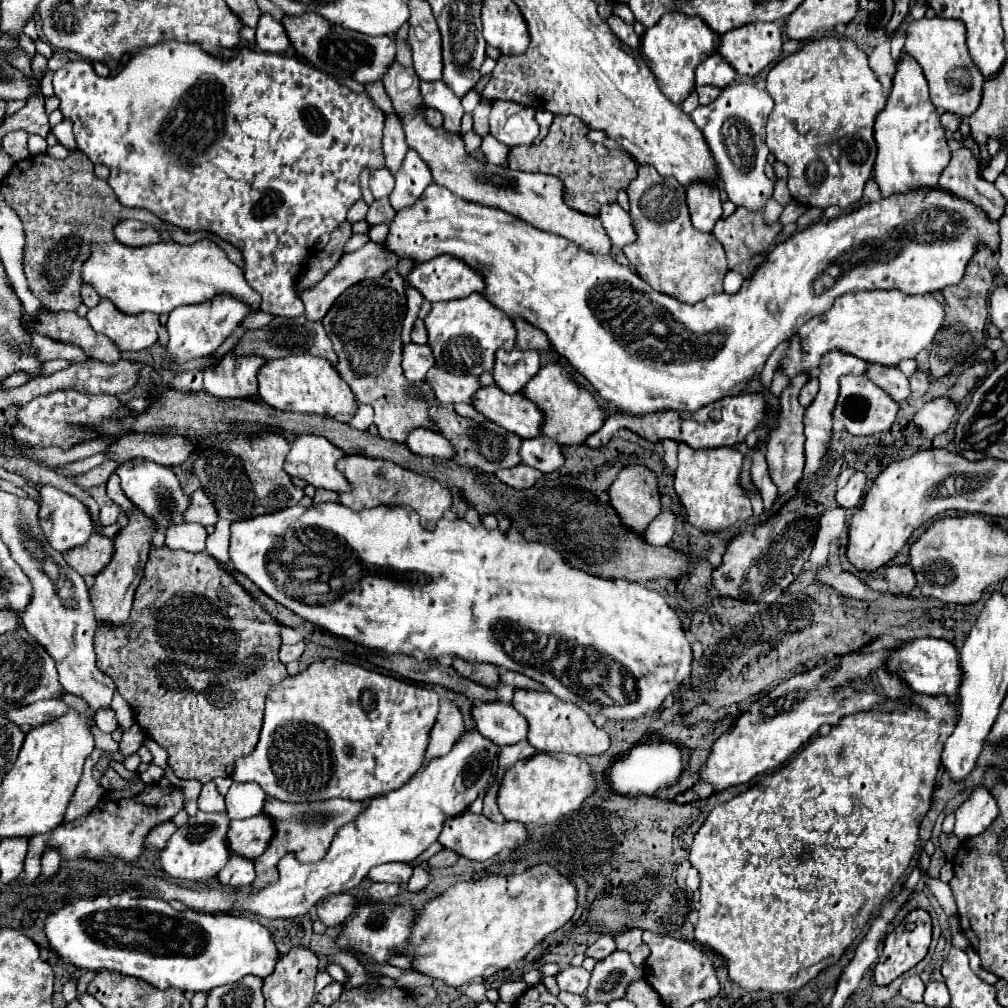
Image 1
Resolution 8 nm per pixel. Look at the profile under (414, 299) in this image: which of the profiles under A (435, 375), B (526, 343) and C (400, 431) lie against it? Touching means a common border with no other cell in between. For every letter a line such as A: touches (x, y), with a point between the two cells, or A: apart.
A: apart
B: apart
C: touches (405, 315)

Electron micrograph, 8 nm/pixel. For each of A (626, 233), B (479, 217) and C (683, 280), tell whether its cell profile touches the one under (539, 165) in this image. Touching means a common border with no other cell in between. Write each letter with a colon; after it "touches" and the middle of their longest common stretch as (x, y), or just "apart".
A: touches (603, 205)
B: apart
C: touches (634, 178)

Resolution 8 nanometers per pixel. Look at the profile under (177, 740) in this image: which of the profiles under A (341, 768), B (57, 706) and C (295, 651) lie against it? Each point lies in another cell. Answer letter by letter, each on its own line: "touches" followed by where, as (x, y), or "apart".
A: touches (260, 728)
B: apart
C: touches (279, 656)

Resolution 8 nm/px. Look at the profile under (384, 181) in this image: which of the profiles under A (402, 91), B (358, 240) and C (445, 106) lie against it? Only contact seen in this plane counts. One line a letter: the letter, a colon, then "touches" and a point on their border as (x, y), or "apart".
A: apart
B: apart
C: apart

